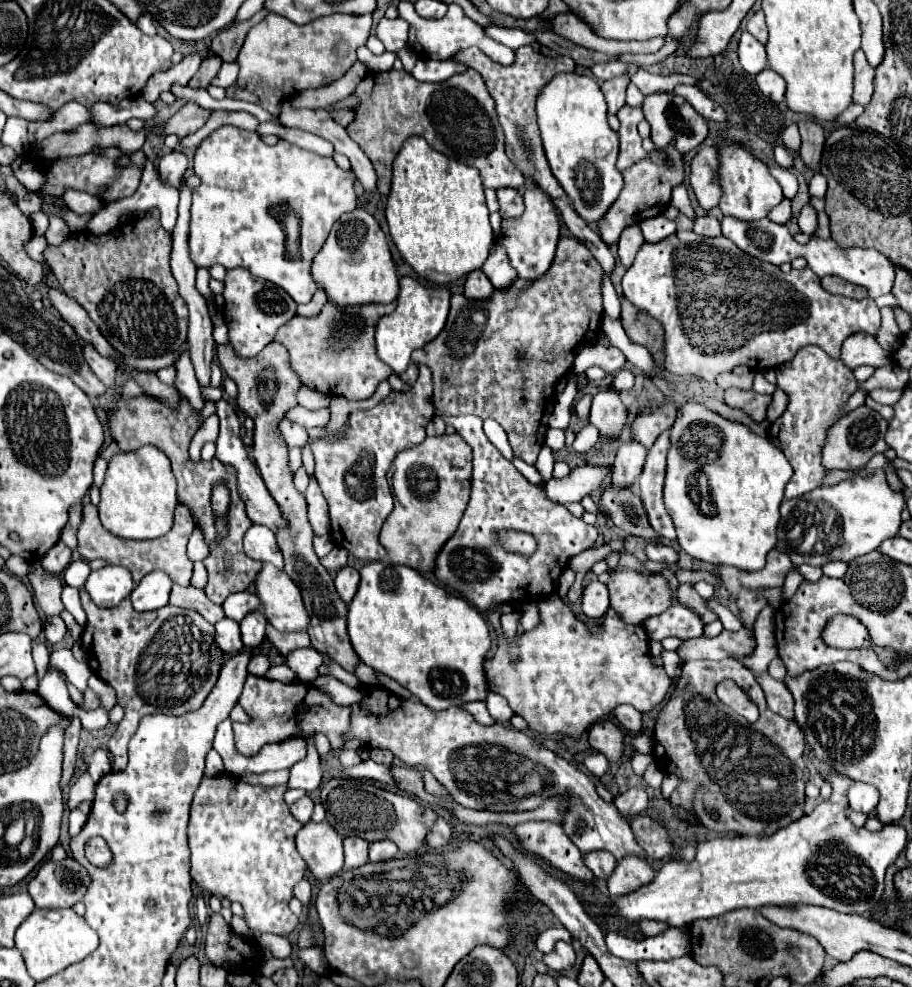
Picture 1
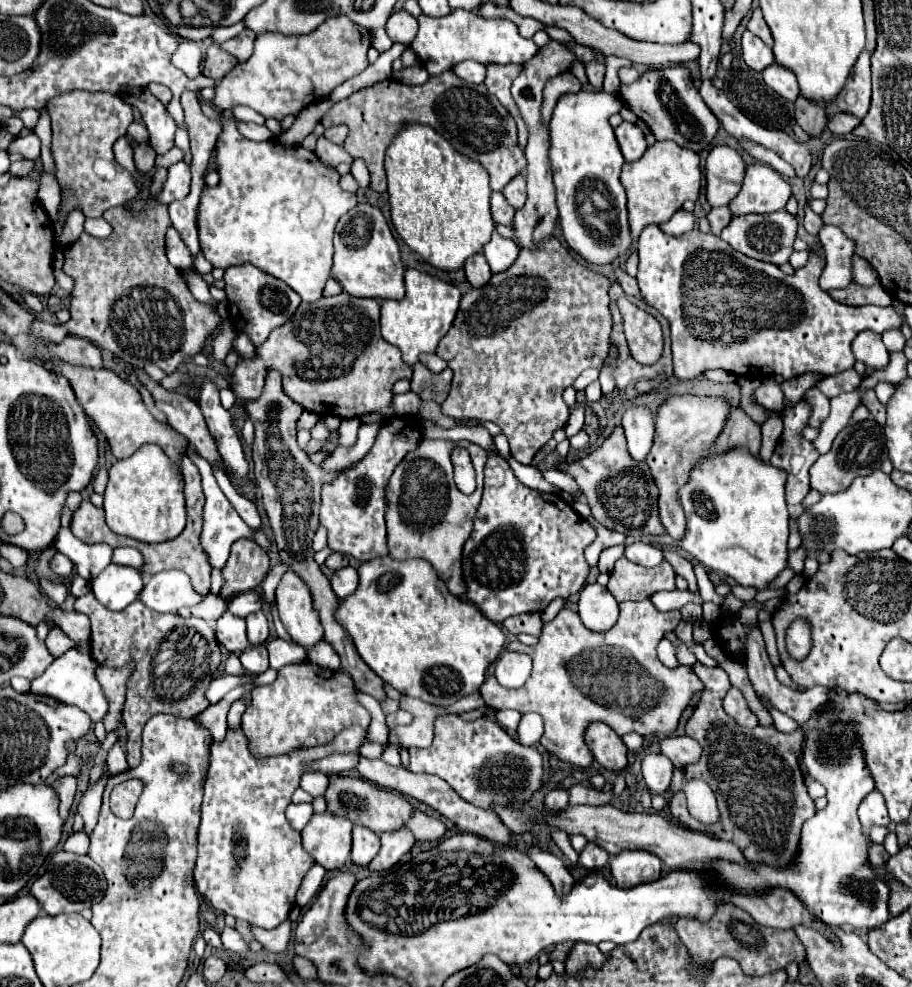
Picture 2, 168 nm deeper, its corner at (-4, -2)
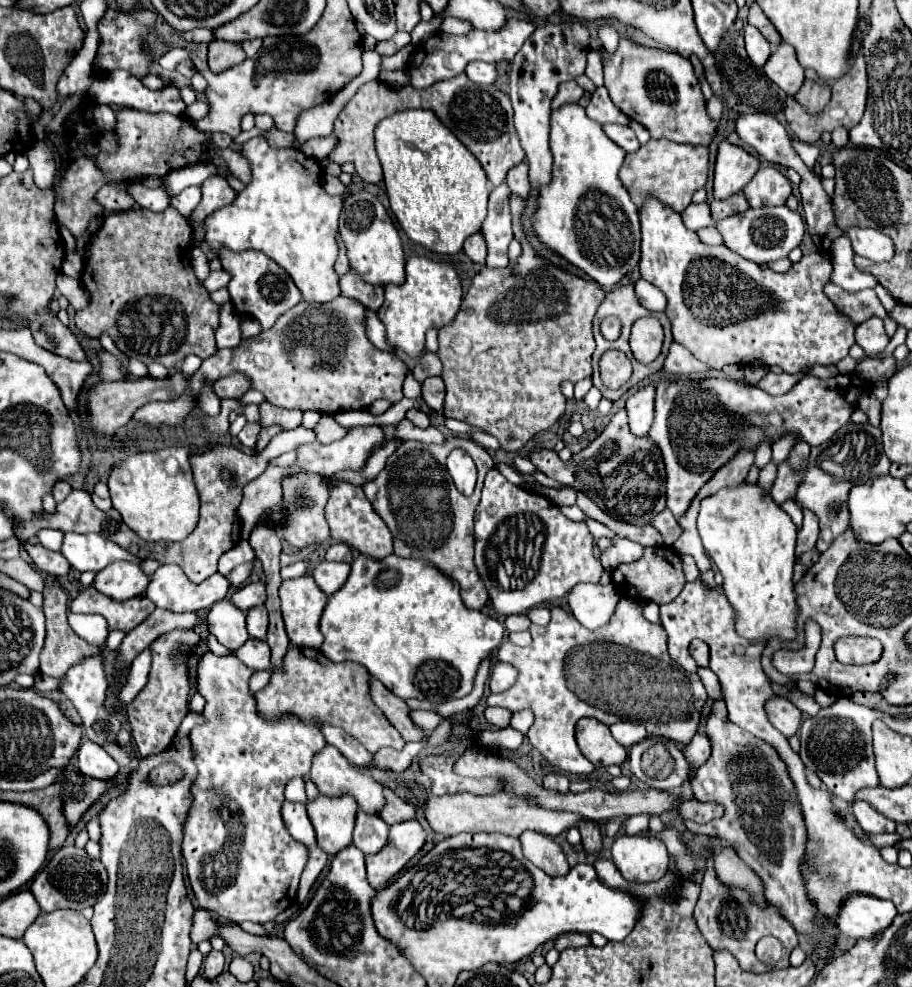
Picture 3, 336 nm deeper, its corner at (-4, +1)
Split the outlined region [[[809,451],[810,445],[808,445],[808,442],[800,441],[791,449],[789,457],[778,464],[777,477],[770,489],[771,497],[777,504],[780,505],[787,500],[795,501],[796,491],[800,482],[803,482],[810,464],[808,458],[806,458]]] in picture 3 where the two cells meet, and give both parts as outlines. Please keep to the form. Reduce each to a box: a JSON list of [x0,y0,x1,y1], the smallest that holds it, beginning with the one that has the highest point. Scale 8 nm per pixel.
[[787,441,810,469],[770,458,809,505]]

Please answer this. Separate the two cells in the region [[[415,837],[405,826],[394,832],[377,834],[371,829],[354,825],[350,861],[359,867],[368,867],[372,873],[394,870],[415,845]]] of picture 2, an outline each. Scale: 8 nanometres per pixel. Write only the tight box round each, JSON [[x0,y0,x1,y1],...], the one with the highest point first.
[[350,825,381,867],[368,826,416,873]]

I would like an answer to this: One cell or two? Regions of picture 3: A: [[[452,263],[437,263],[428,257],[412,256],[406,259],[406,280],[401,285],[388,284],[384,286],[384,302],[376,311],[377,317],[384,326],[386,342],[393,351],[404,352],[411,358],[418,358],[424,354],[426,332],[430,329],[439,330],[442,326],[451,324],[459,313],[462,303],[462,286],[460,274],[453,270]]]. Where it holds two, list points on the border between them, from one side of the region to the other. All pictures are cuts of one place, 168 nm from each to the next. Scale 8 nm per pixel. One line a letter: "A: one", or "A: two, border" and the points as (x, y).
A: one

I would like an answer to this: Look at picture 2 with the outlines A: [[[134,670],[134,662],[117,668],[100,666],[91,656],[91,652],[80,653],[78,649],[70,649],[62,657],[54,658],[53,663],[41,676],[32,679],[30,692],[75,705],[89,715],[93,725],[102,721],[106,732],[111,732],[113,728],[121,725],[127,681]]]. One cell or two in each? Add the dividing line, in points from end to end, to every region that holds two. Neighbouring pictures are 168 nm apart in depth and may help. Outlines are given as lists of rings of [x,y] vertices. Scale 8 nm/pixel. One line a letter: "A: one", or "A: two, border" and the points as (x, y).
A: two, border (99, 665), (95, 670), (95, 676), (108, 702), (108, 709), (103, 720)

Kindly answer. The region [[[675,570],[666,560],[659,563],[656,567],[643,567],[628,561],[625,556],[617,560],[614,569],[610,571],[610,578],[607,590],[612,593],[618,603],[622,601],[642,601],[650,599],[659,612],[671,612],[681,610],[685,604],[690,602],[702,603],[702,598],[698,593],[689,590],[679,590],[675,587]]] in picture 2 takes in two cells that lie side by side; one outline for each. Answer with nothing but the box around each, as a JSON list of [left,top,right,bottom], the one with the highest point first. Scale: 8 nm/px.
[[607,556,675,603],[650,590,702,612]]

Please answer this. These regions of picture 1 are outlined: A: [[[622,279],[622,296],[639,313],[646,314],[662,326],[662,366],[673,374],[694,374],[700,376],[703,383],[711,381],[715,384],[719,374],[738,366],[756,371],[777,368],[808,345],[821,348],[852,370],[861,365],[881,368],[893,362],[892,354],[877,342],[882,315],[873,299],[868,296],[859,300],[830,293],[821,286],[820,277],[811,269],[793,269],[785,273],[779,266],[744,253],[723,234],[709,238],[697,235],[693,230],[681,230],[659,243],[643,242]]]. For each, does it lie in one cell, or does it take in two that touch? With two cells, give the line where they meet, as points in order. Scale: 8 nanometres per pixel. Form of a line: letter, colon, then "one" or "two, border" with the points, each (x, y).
A: two, border (875, 337), (862, 332), (851, 334), (842, 343), (839, 354), (840, 358)

